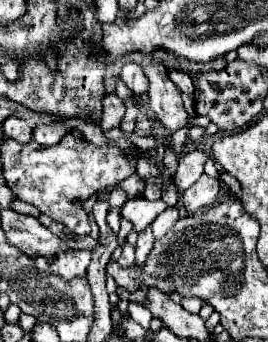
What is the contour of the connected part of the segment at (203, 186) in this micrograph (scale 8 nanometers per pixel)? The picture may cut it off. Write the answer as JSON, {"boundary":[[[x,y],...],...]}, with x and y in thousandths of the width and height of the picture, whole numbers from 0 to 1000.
{"boundary":[[[754,509],[739,532],[687,561],[679,591],[687,591],[694,620],[739,620],[739,614],[799,602],[813,573],[821,573],[813,520],[784,520],[776,509]]]}

